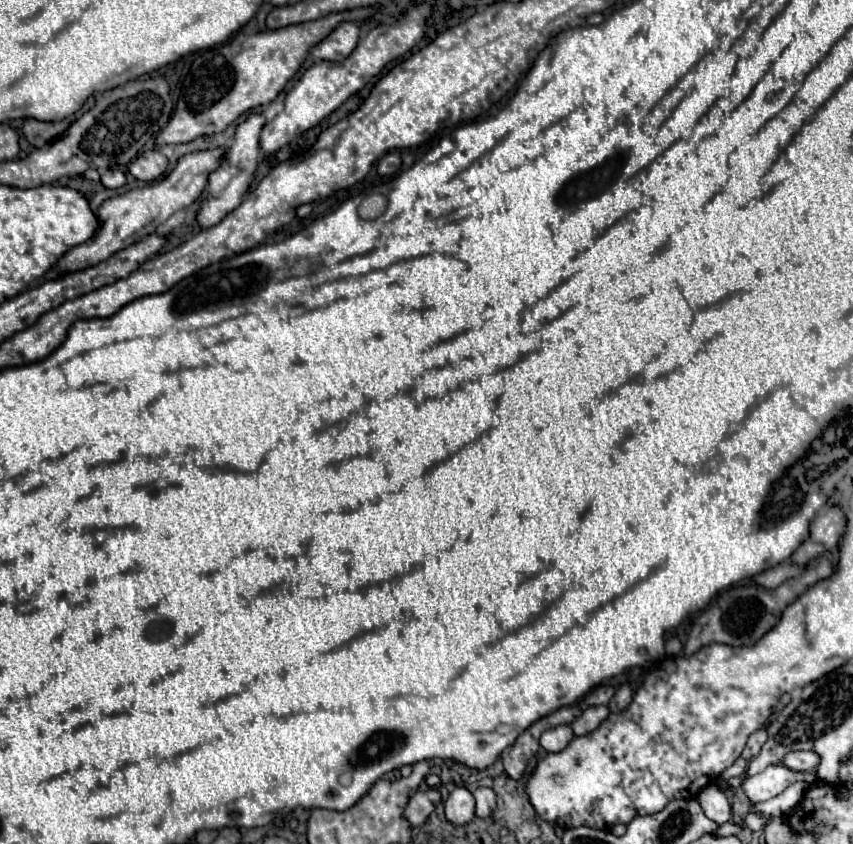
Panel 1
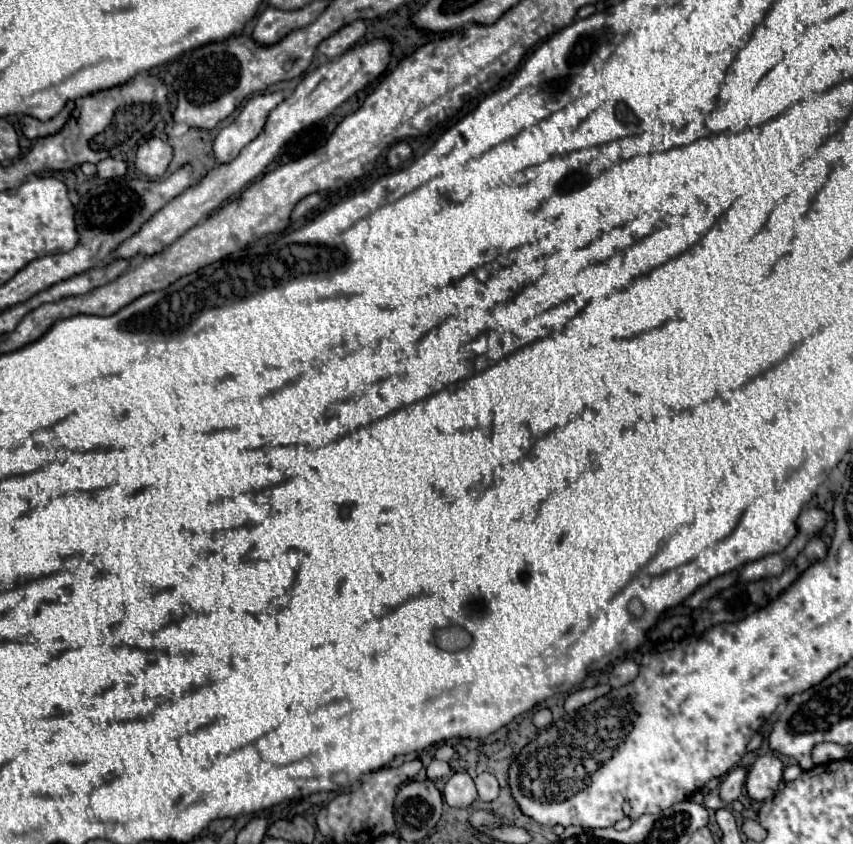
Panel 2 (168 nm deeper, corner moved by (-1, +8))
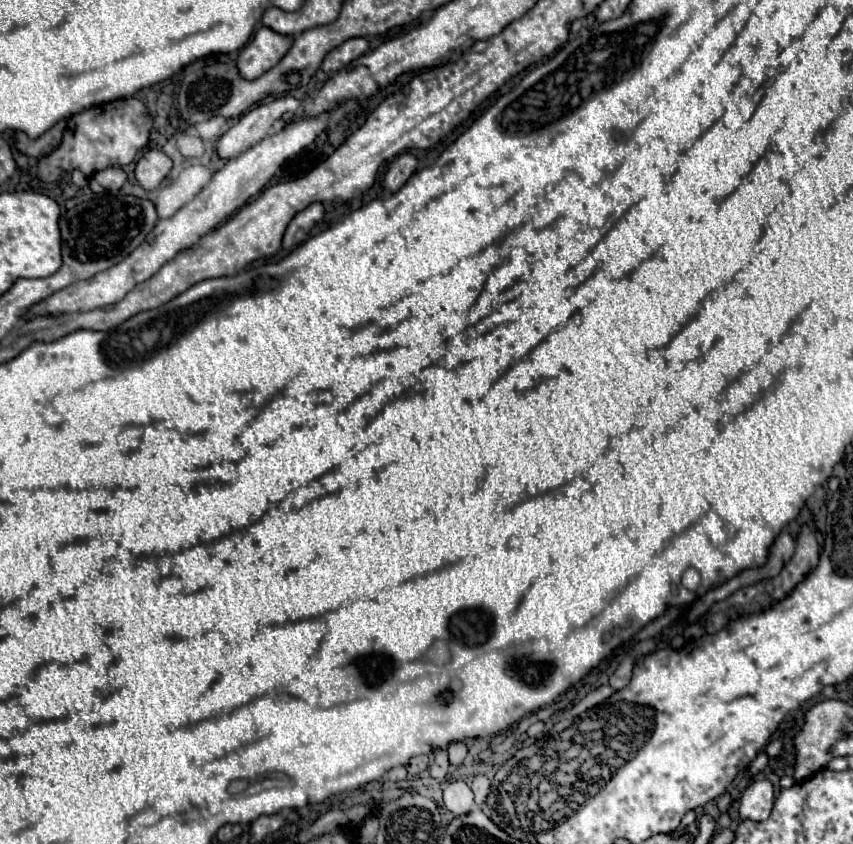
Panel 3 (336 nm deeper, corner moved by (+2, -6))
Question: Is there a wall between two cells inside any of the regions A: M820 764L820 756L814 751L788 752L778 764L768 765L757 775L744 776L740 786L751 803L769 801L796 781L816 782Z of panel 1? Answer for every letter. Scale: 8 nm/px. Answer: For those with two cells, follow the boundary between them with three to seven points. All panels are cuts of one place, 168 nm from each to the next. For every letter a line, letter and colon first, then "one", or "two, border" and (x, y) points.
A: two, border (780, 763), (796, 771), (815, 771)

